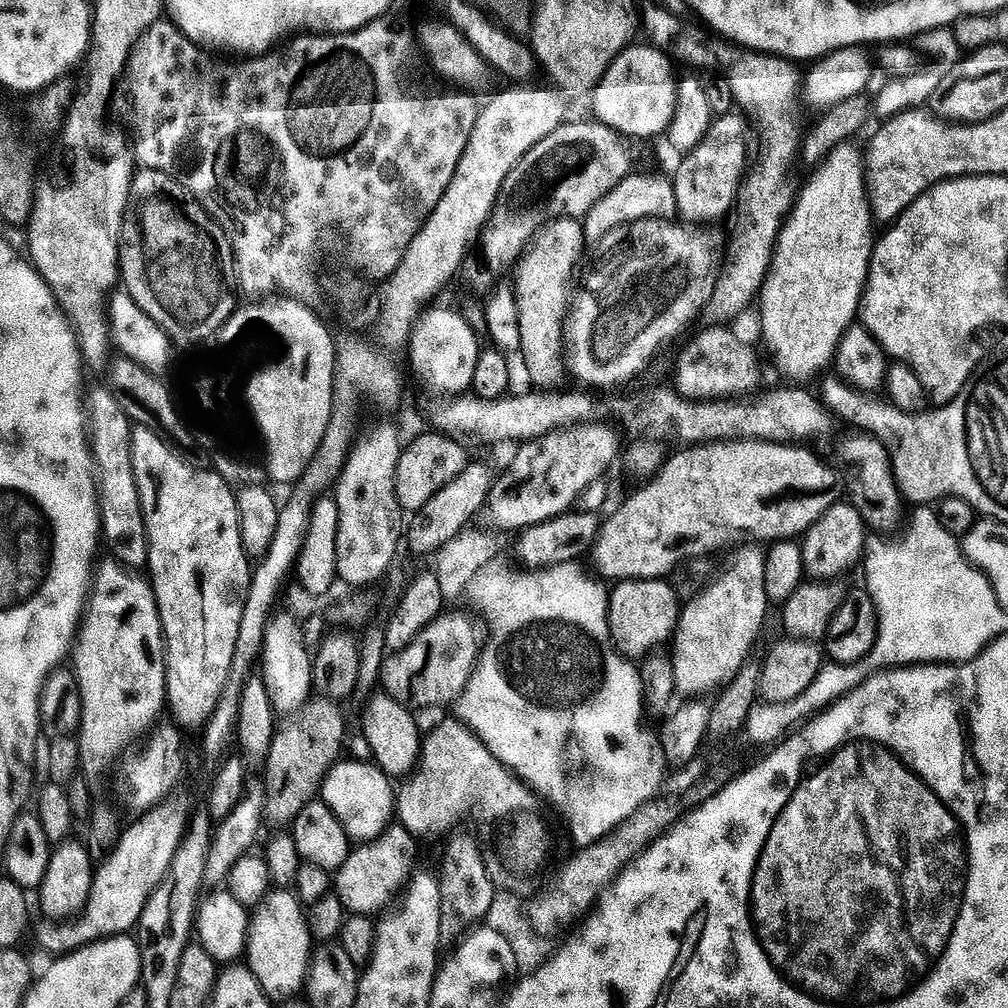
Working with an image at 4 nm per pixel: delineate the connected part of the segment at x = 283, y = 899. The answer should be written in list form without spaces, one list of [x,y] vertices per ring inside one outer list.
[[[272,890],[255,909],[248,926],[246,964],[258,978],[262,990],[273,1001],[287,1002],[305,987],[308,965],[314,951],[309,921],[295,891]]]

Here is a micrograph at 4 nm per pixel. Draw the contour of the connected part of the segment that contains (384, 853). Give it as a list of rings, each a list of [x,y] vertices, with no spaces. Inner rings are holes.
[[[403,826],[389,827],[377,840],[361,843],[348,853],[348,861],[334,876],[334,892],[349,913],[375,917],[412,880],[417,837]]]

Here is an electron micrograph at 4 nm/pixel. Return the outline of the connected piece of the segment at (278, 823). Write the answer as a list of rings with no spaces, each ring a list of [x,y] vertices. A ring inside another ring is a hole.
[[[312,698],[309,699],[308,703],[304,706],[304,711],[299,713],[291,722],[285,723],[288,724],[279,729],[276,735],[272,738],[272,745],[270,746],[270,750],[268,751],[267,760],[263,761],[262,768],[264,768],[264,772],[262,772],[262,779],[264,784],[264,817],[263,819],[266,821],[267,827],[268,824],[272,828],[272,830],[288,830],[291,829],[292,825],[296,823],[296,819],[298,818],[298,814],[302,814],[302,810],[306,810],[306,806],[312,800],[317,799],[321,795],[322,785],[324,779],[328,777],[328,773],[331,772],[332,768],[335,764],[341,759],[340,751],[344,752],[346,748],[346,736],[344,738],[344,716],[340,713],[341,705],[339,703],[333,702],[331,700],[326,700],[323,698]]]

